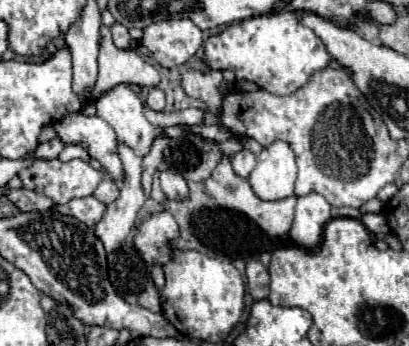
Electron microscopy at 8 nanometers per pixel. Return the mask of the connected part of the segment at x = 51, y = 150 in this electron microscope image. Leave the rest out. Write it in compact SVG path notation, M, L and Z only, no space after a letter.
M54 138L46 144L38 144L38 148L32 152L32 158L34 160L54 160L62 148L64 148L64 144L58 138Z

